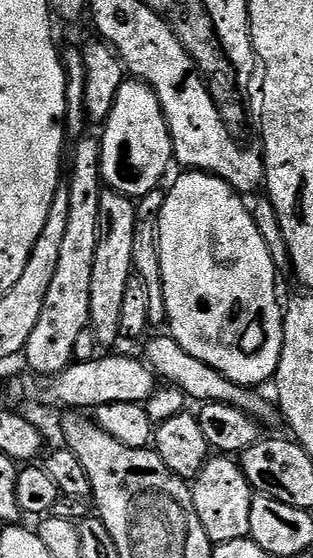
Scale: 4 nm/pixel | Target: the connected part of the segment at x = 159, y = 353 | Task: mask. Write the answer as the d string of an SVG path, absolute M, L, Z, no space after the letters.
M170 335L151 337L147 338L147 341L149 340L148 346L145 347L144 353L142 352L143 360L161 382L181 389L188 397L189 402L207 403L213 401L214 403L226 403L238 407L243 413L250 414L261 426L281 424L282 414L279 408L273 402L271 405L260 394L260 391L247 385L235 385L230 379L226 379L226 375L214 371L214 367L194 359L194 355L190 355L190 351L182 348Z

